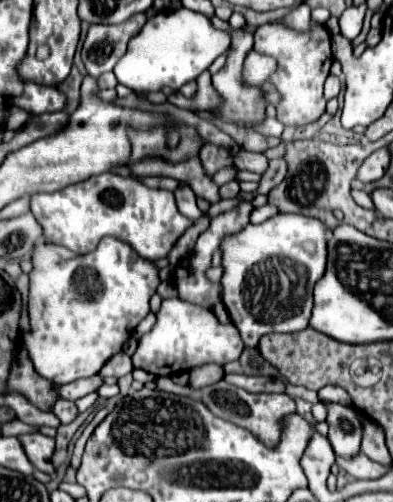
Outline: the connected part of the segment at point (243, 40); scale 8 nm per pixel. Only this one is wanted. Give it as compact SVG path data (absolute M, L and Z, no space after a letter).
M214 16L212 24L218 28L218 30L226 30L230 36L232 36L232 42L230 42L230 52L228 52L228 58L226 58L226 64L224 68L212 76L212 84L214 88L218 90L218 94L224 98L224 104L222 104L222 112L220 112L220 118L226 120L226 122L254 122L254 120L262 120L264 118L264 108L266 108L266 102L260 98L262 90L256 88L256 86L244 86L242 84L242 64L244 64L244 58L248 56L252 44L254 44L254 34L250 30L244 30L244 28L232 28L228 22L220 20Z

